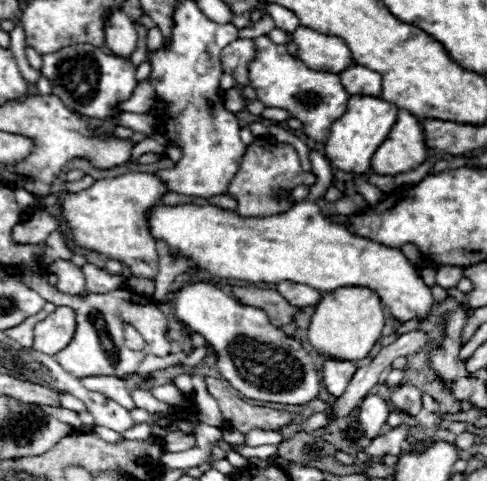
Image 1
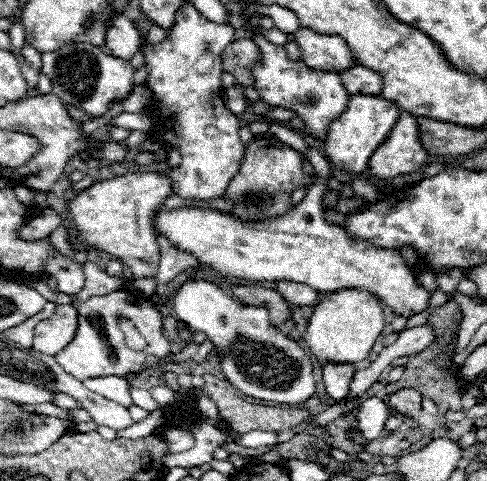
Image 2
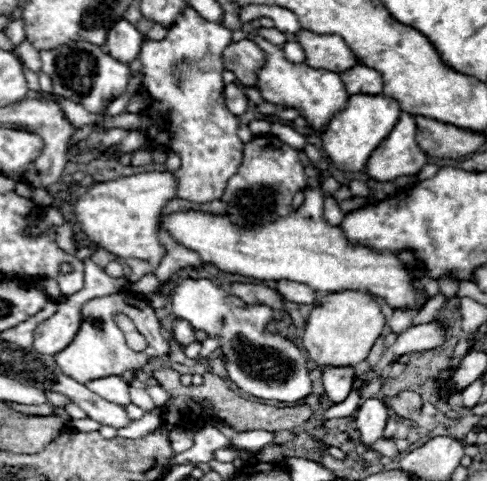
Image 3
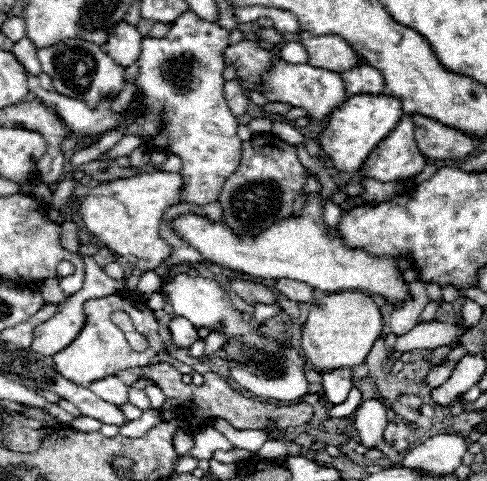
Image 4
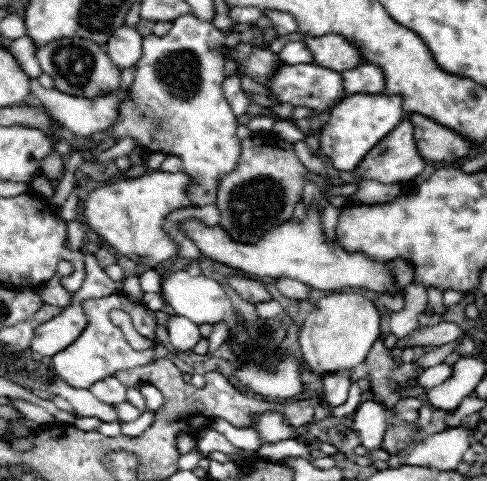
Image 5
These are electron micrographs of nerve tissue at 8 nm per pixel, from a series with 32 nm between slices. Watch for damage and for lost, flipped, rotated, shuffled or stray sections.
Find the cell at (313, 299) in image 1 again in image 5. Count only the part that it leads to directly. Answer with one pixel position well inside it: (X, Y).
(295, 290)

